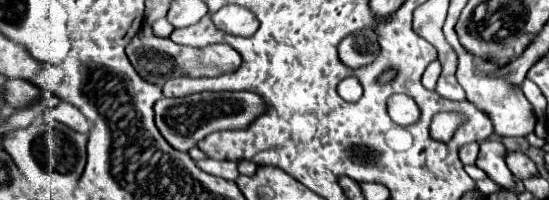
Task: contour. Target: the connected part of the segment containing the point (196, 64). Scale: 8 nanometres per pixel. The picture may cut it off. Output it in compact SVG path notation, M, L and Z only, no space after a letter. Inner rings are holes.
M144 28L132 38L132 42L126 46L126 56L134 70L150 84L164 86L166 80L176 76L220 76L226 72L232 72L240 66L242 58L236 54L236 50L230 50L230 46L216 44L206 48L190 48L190 46L178 46L170 38L156 38L152 30Z

